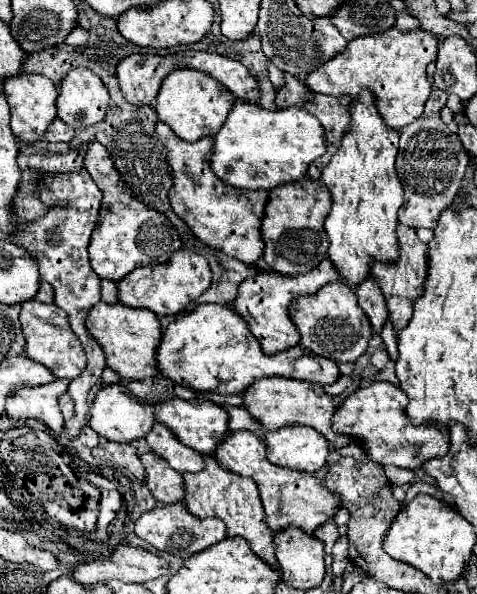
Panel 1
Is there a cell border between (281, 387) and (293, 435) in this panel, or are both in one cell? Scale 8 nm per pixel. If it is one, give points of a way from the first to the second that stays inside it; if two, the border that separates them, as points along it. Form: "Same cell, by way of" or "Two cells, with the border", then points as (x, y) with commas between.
Two cells, with the border (268, 431), (279, 430), (279, 428), (284, 428), (285, 426), (311, 426), (311, 428), (315, 428), (319, 434), (322, 434), (330, 442), (332, 449)

